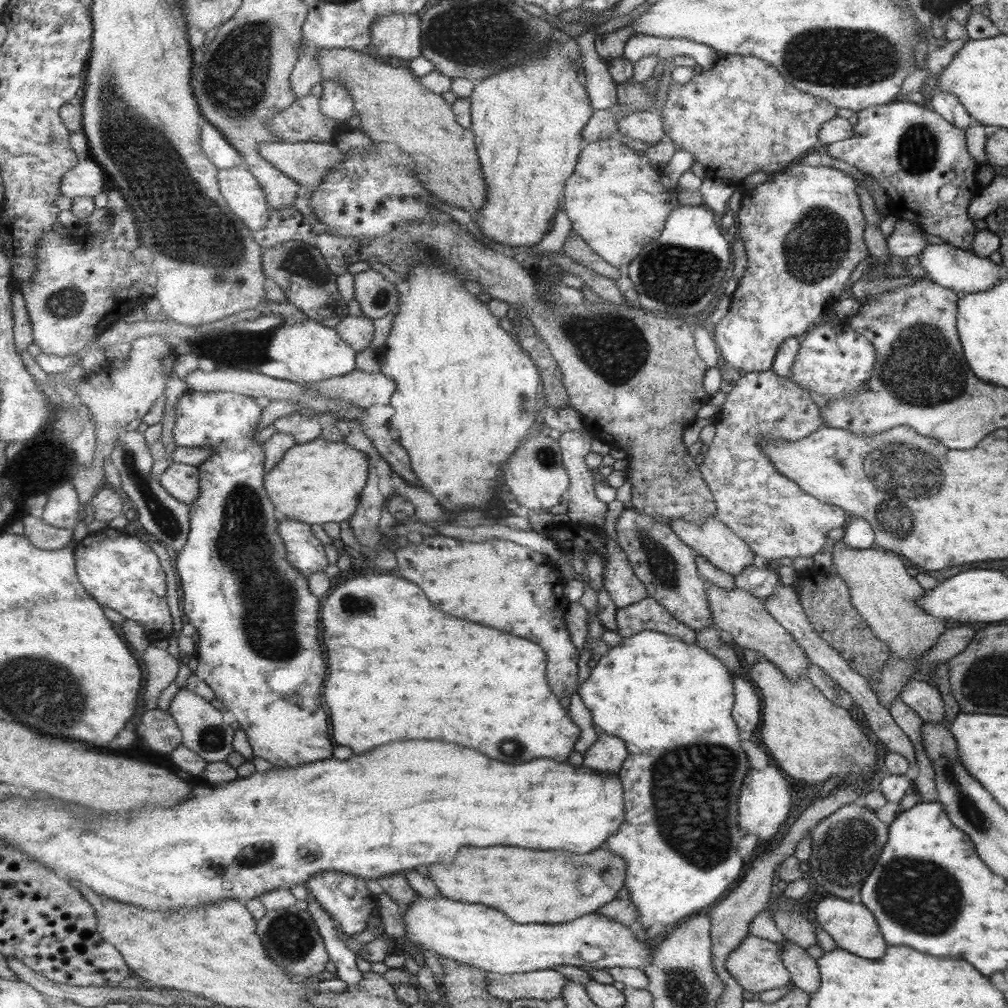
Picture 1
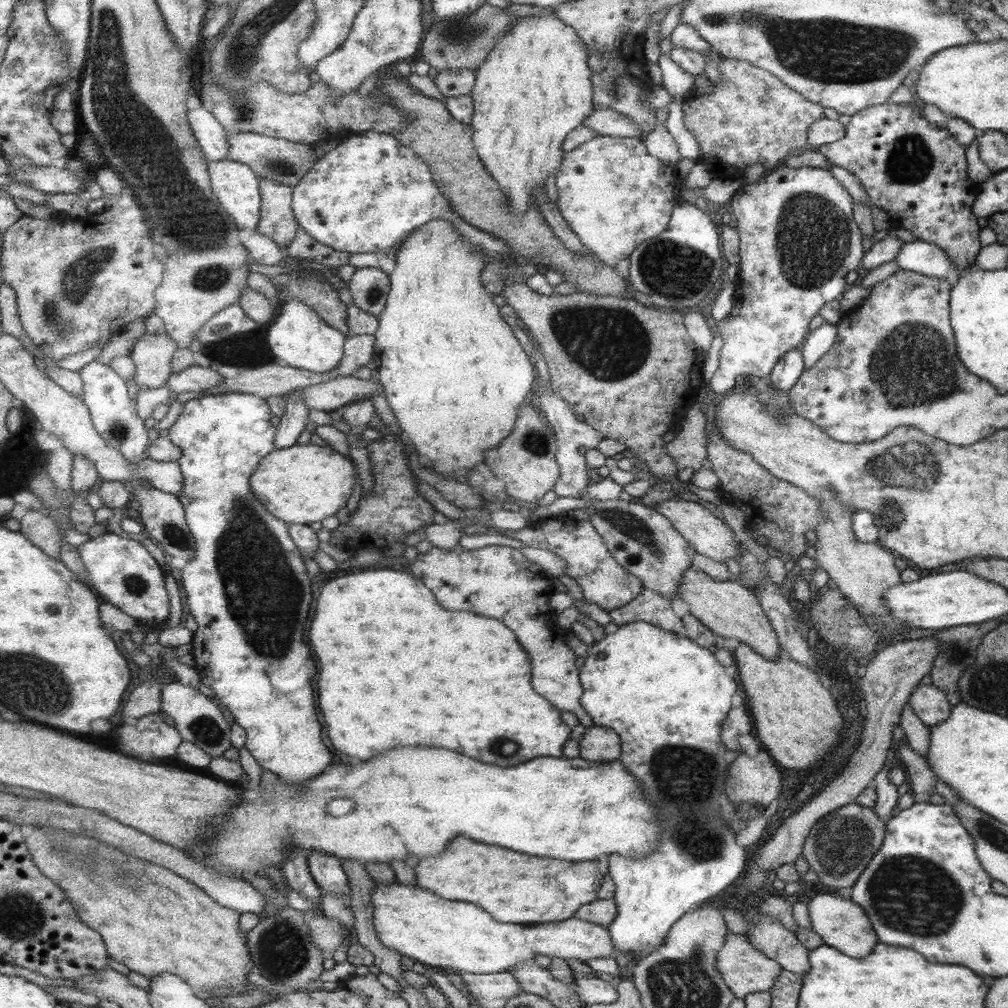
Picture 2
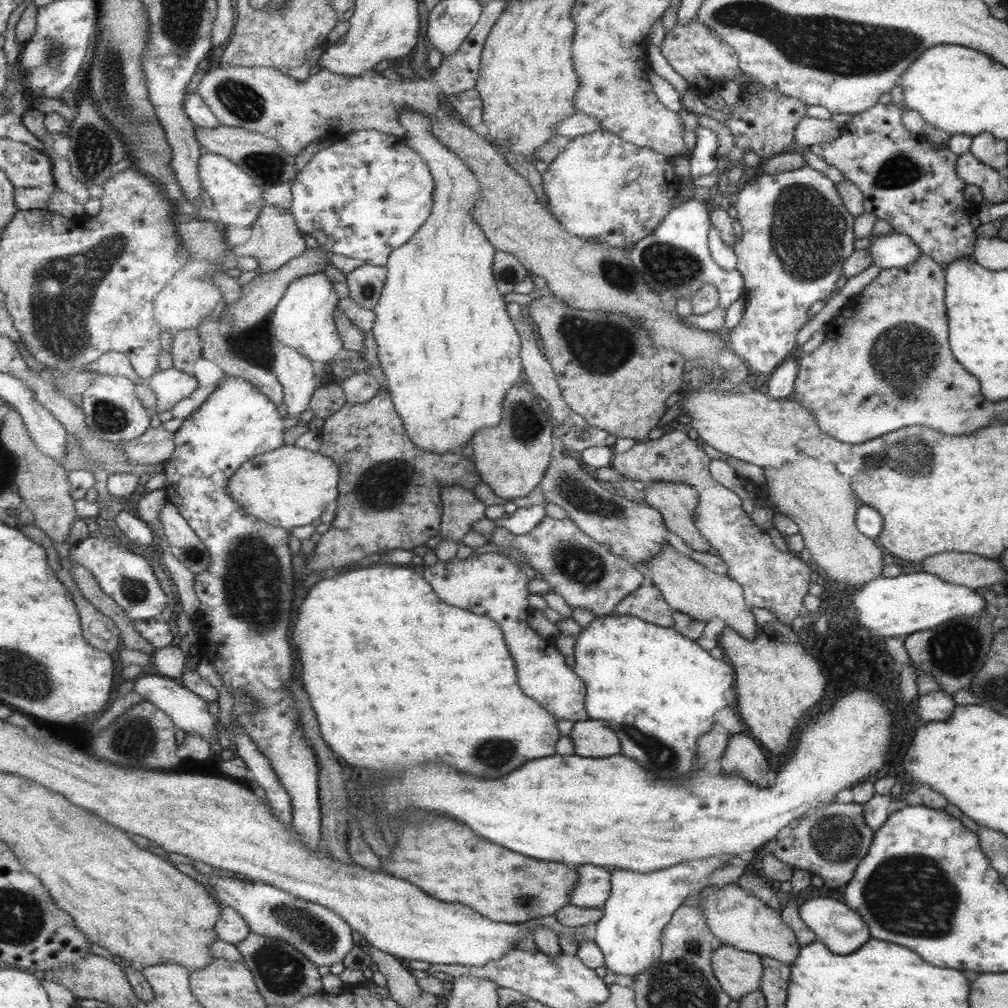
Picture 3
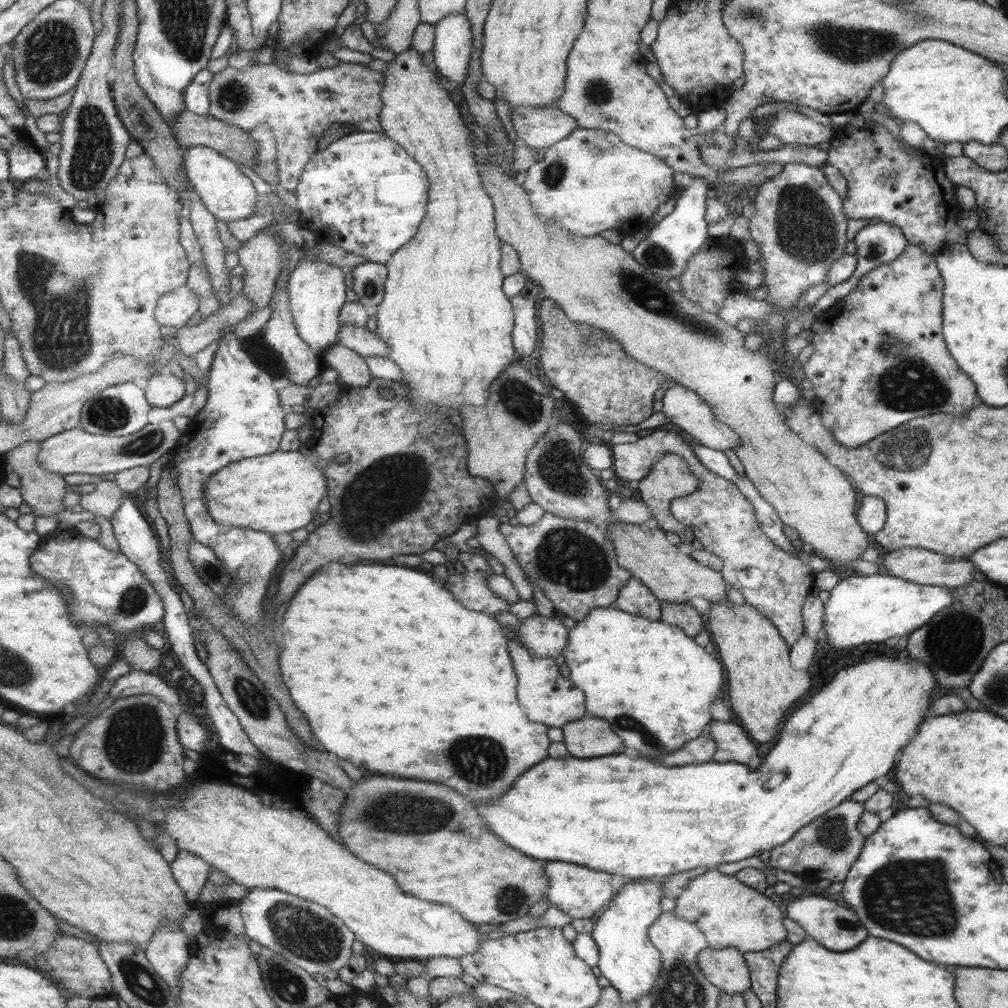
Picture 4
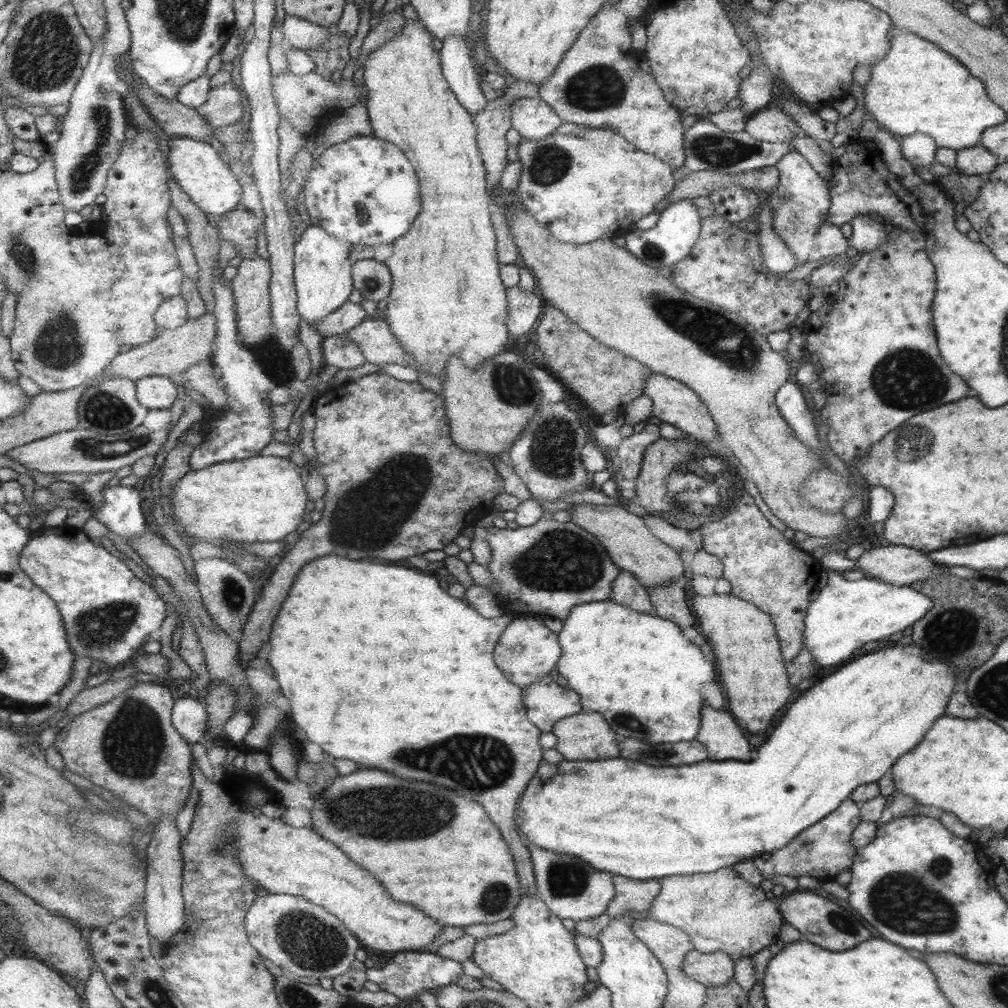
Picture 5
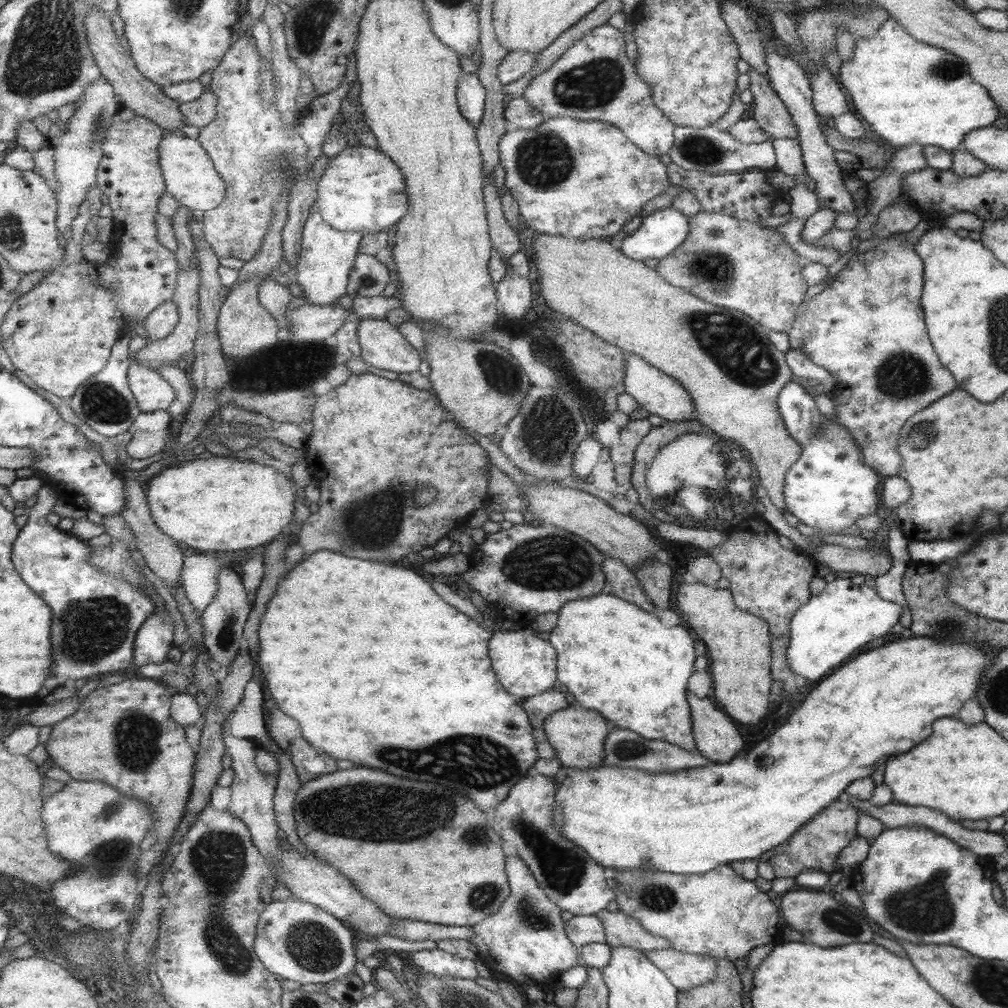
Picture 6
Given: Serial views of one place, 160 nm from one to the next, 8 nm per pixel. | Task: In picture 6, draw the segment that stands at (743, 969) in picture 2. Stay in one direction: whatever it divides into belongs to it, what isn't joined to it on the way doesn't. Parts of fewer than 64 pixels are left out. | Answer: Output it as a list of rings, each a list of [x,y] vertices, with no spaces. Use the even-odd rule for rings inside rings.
[[[671,948],[647,951],[645,955],[675,988],[687,991],[713,978],[717,960],[710,956],[677,952]]]

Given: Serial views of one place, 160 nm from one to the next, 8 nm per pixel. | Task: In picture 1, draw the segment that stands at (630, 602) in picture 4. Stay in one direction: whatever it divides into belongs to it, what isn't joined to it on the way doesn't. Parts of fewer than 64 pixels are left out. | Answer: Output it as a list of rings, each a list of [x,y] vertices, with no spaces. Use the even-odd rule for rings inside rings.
[[[653,597],[639,600],[639,603],[619,608],[615,611],[616,632],[622,638],[633,636],[638,632],[652,630],[679,637],[687,644],[695,643],[695,630],[675,620],[671,613],[659,605]]]

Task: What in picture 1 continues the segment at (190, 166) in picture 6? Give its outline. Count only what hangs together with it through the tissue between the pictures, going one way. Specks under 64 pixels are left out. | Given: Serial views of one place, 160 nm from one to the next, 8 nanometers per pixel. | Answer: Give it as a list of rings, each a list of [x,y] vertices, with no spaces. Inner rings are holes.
[[[247,167],[220,169],[218,181],[223,196],[240,216],[245,224],[254,232],[262,231],[270,222],[270,205],[266,192],[259,184],[257,177]]]

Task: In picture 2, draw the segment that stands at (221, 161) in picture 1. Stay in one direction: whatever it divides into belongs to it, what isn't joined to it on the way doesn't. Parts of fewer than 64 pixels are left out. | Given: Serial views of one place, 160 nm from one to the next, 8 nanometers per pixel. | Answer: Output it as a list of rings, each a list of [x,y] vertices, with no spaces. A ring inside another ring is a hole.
[[[205,106],[191,109],[189,112],[191,127],[195,138],[205,152],[206,159],[211,161],[228,158],[228,136],[217,117]]]

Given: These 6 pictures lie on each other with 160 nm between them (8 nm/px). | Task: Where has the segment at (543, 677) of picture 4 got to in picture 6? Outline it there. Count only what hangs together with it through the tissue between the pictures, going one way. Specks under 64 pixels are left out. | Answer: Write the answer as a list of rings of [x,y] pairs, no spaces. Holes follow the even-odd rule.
[[[553,688],[525,698],[523,701],[523,708],[526,708],[530,726],[539,729],[542,729],[542,724],[545,722],[547,715],[551,715],[555,711],[561,711],[562,708],[567,706],[570,706],[570,704],[565,701],[563,693]]]

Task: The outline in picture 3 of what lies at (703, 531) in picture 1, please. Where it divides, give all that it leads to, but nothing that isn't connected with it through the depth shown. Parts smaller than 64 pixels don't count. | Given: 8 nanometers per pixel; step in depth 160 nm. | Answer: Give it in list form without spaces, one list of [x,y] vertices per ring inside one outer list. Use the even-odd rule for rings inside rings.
[[[649,481],[643,489],[644,504],[658,509],[666,530],[677,534],[693,551],[712,552],[710,543],[701,535],[693,521],[698,504],[698,491],[691,485],[673,481]]]

